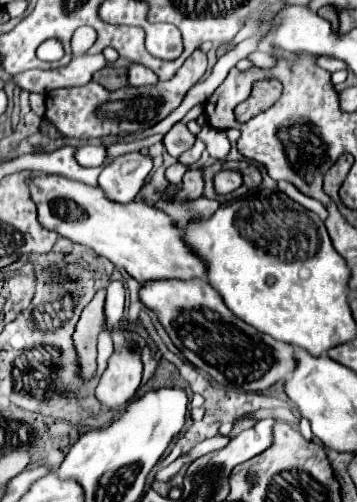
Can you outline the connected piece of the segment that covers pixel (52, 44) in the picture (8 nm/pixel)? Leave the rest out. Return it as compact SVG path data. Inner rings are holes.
M46 39L46 41L38 47L36 55L38 55L38 59L42 59L42 61L60 61L60 59L64 57L64 47L62 47L62 43L60 43L58 39Z

